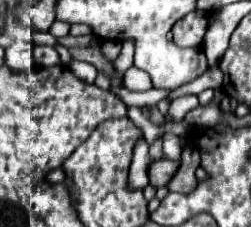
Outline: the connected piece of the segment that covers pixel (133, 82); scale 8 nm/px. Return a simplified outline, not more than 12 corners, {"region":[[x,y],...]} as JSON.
{"region":[[130,67],[124,73],[124,87],[148,91],[152,81],[146,71]]}

